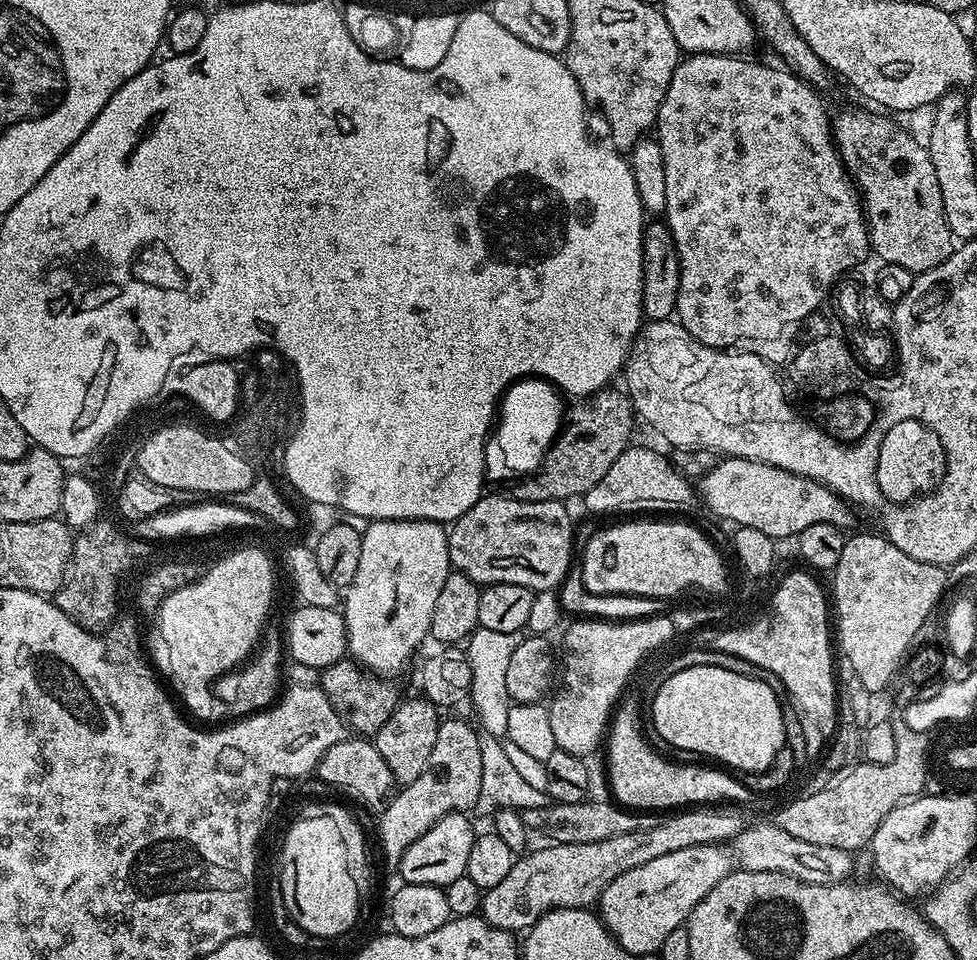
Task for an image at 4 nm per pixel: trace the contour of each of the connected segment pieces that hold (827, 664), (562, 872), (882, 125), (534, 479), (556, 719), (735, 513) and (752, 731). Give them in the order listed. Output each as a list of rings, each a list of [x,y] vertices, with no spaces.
[[[804,572],[790,573],[777,586],[767,618],[757,627],[744,630],[744,636],[736,636],[736,640],[732,640],[732,644],[736,644],[732,654],[740,652],[738,658],[746,658],[746,662],[754,662],[754,666],[762,666],[762,670],[775,674],[786,695],[796,703],[796,709],[804,708],[804,712],[816,720],[812,728],[828,738],[836,731],[838,705],[838,680],[834,675],[832,654],[834,644],[828,641],[830,600],[826,592],[824,597],[819,582],[815,580],[817,577]]]
[[[692,806],[665,815],[668,816],[665,820],[657,819],[650,829],[638,828],[632,833],[617,834],[596,842],[552,842],[548,844],[549,848],[525,851],[519,858],[513,859],[506,878],[483,893],[479,915],[490,926],[520,934],[554,908],[591,909],[606,886],[610,886],[618,874],[634,870],[634,866],[646,866],[646,862],[654,862],[654,858],[662,858],[662,854],[674,854],[674,850],[686,850],[686,846],[727,845],[734,840],[746,827],[746,820],[724,808],[727,807]]]
[[[848,108],[837,116],[835,113],[830,124],[840,161],[854,181],[864,206],[868,221],[868,243],[871,251],[875,255],[877,252],[881,256],[879,259],[885,264],[906,266],[906,270],[913,274],[929,272],[949,260],[954,251],[954,237],[946,226],[946,214],[942,210],[942,190],[938,190],[934,162],[930,162],[927,147],[921,141],[919,144],[910,133],[904,132],[903,126],[895,124],[891,115],[880,110],[872,111],[876,112],[867,112],[864,108]]]
[[[616,386],[602,388],[600,391],[592,393],[581,404],[584,404],[581,408],[576,408],[573,412],[571,409],[567,413],[567,423],[561,427],[559,435],[548,448],[548,452],[544,456],[544,463],[541,464],[538,471],[527,478],[517,479],[515,481],[517,484],[510,488],[510,495],[515,500],[525,500],[526,502],[559,500],[564,502],[572,495],[584,495],[595,484],[602,482],[606,470],[610,470],[610,466],[614,466],[614,458],[618,458],[618,454],[622,454],[625,448],[629,447],[631,440],[628,439],[632,436],[634,411],[632,401],[620,388],[619,390],[616,389]]]
[[[667,615],[649,616],[647,619],[633,620],[631,622],[609,622],[604,618],[580,618],[564,632],[564,657],[558,660],[560,689],[552,701],[547,701],[546,707],[550,718],[551,733],[554,742],[561,752],[569,752],[581,758],[587,757],[587,752],[592,752],[596,747],[601,747],[606,733],[610,728],[610,721],[614,716],[614,709],[618,701],[625,695],[624,687],[632,676],[632,671],[640,664],[640,659],[647,652],[655,650],[659,644],[667,642],[674,636],[672,624]]]
[[[724,458],[715,464],[705,476],[699,477],[698,480],[698,496],[704,499],[704,504],[713,512],[716,516],[721,516],[724,520],[733,520],[733,525],[741,528],[753,528],[754,530],[762,530],[762,534],[772,537],[777,542],[783,542],[784,539],[795,538],[800,535],[802,530],[806,530],[806,526],[814,526],[814,522],[826,522],[827,524],[833,524],[839,528],[845,530],[851,529],[852,524],[852,512],[853,509],[850,507],[848,501],[843,500],[840,495],[836,492],[832,492],[825,484],[820,484],[817,480],[811,480],[805,476],[799,476],[798,474],[790,474],[786,470],[782,470],[778,466],[770,466],[769,464],[763,464],[762,462],[754,462],[753,460],[742,460],[739,458]]]
[[[718,666],[681,667],[680,672],[668,676],[660,684],[652,700],[652,724],[656,732],[668,744],[684,752],[697,752],[700,756],[713,756],[721,765],[741,772],[761,772],[774,762],[774,758],[785,747],[784,723],[780,709],[780,696],[766,682],[733,674]]]

